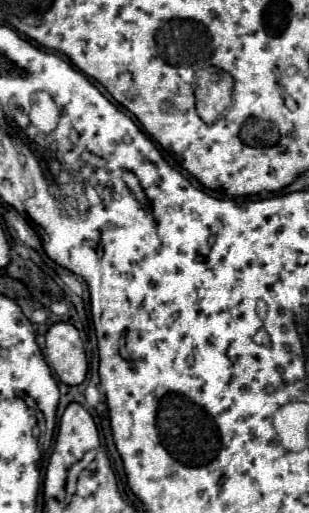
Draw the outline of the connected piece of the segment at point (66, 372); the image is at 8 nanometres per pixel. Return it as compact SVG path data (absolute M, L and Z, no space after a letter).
M57 322L47 330L45 339L44 356L59 380L65 380L67 384L85 380L87 358L79 330L69 322Z

